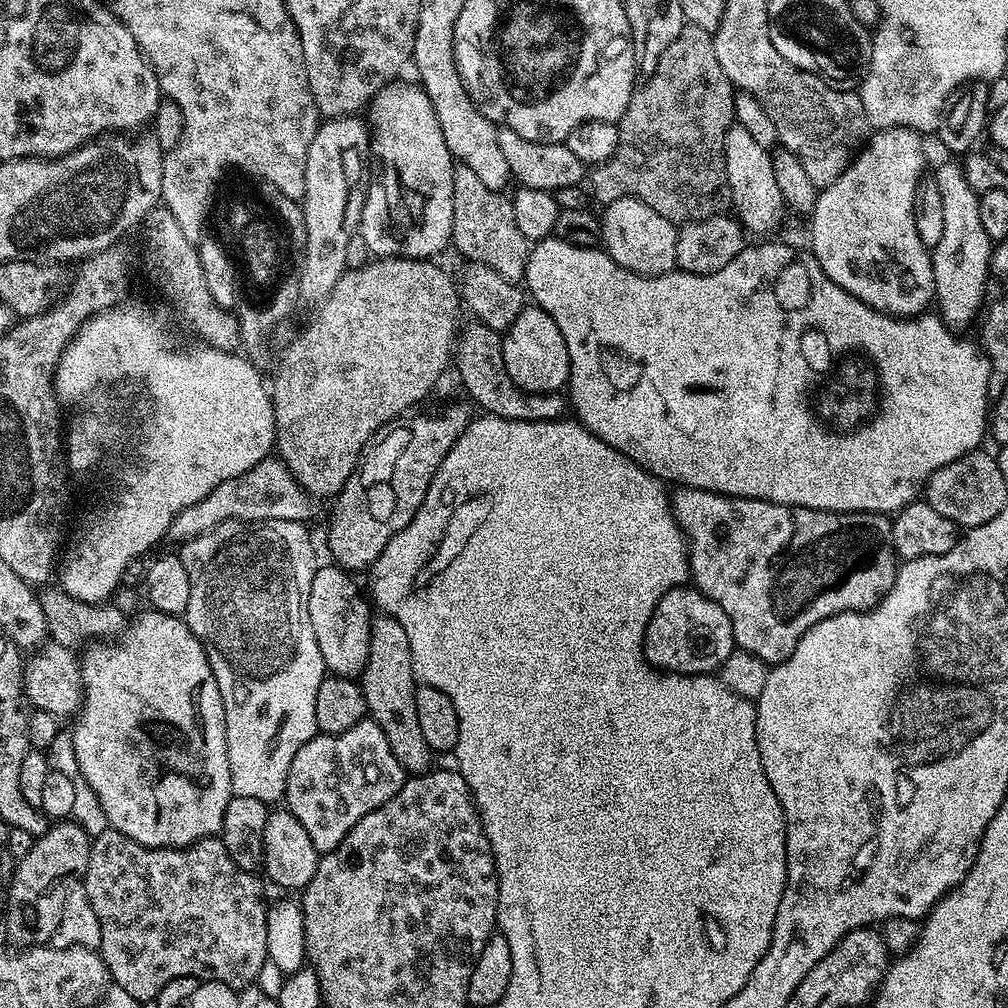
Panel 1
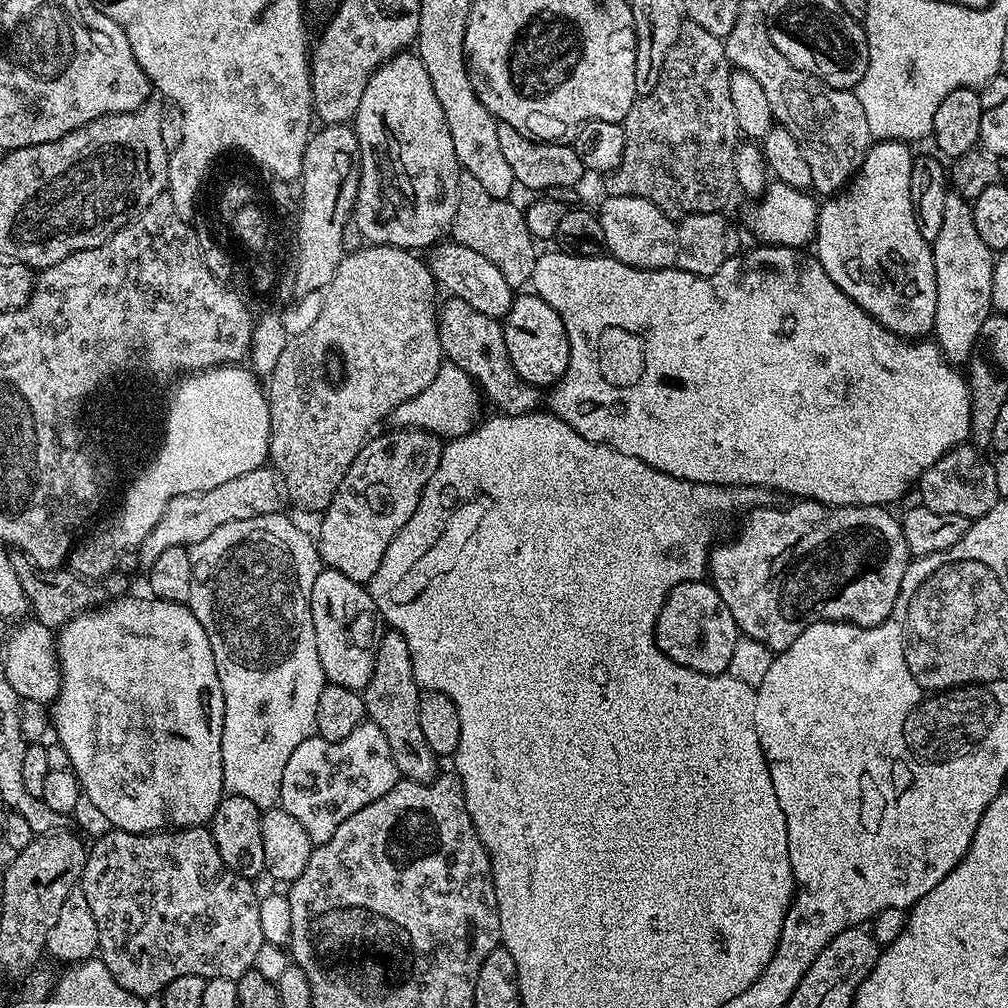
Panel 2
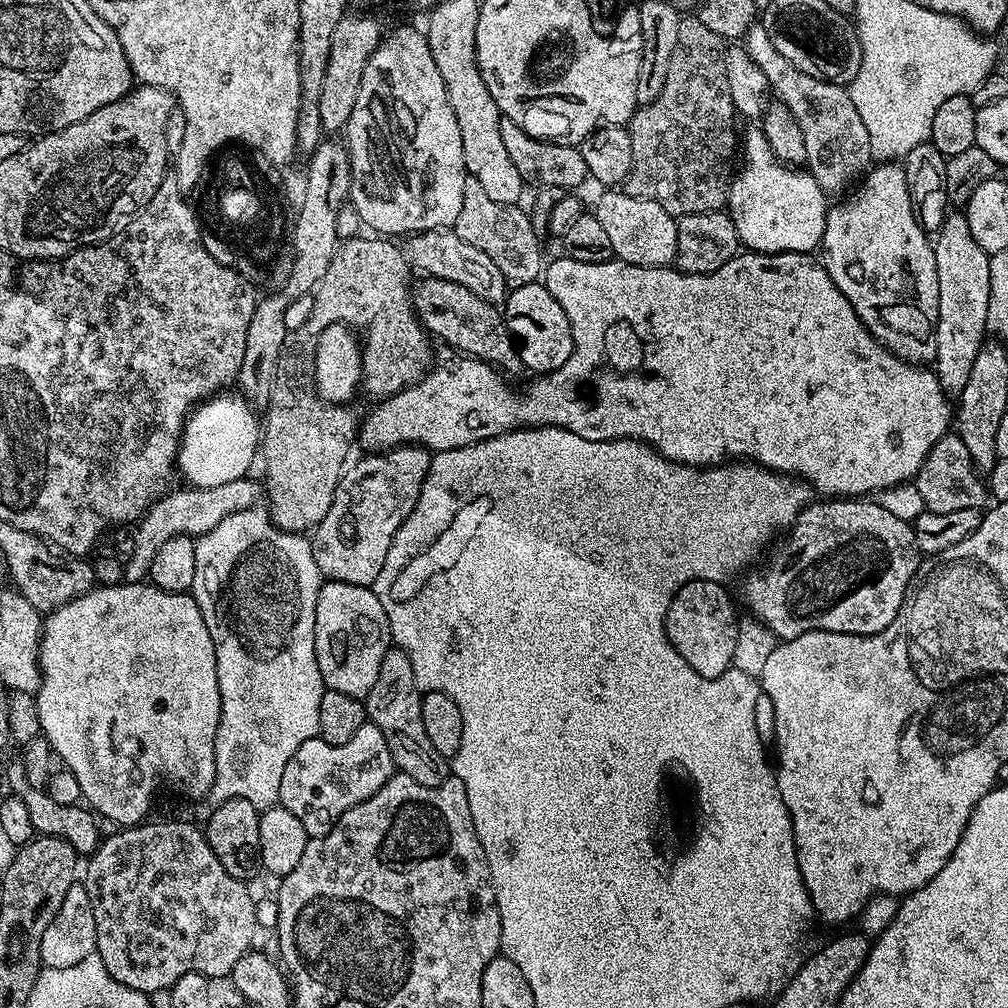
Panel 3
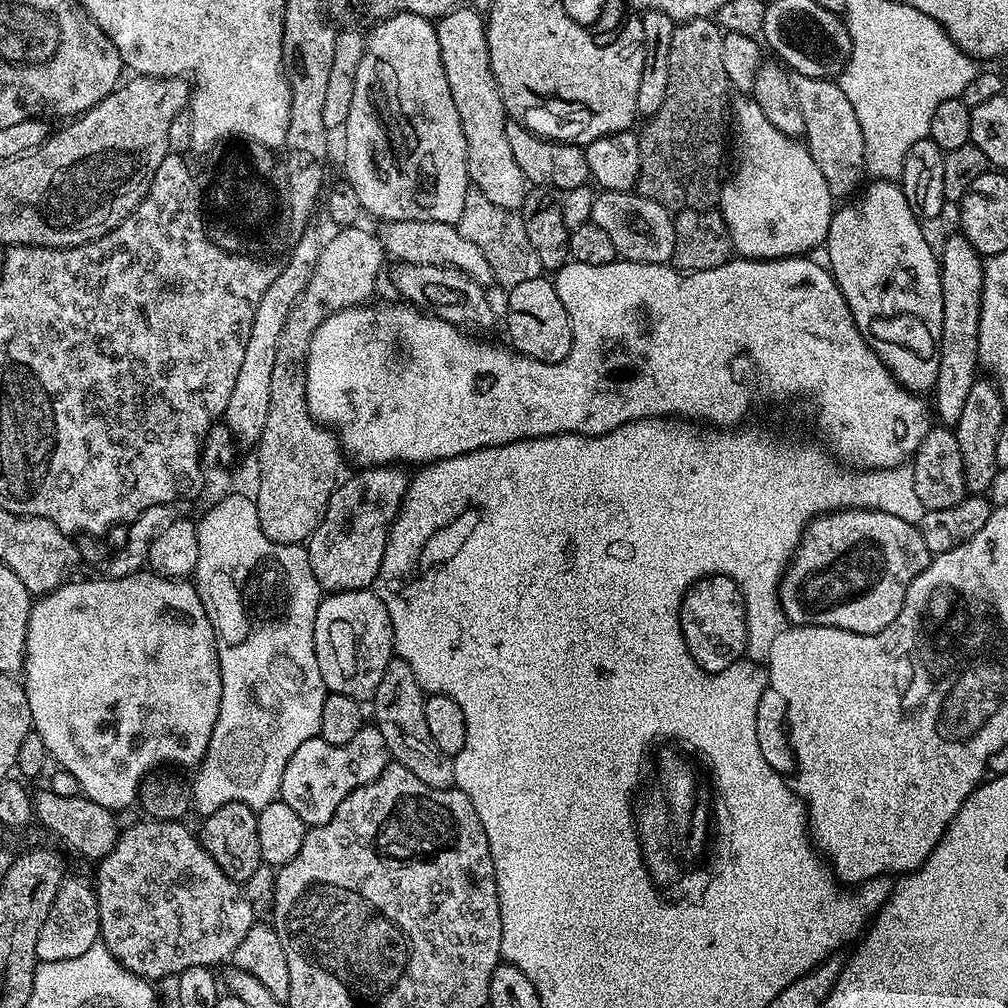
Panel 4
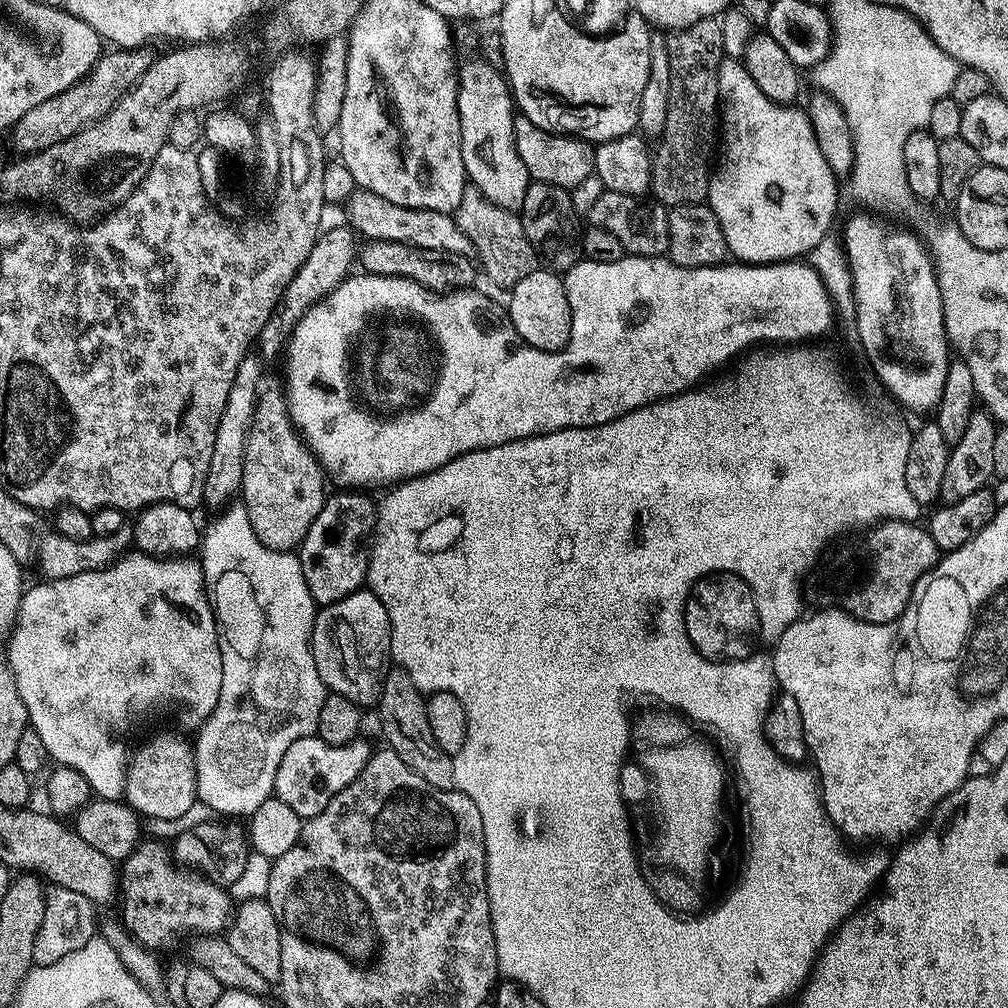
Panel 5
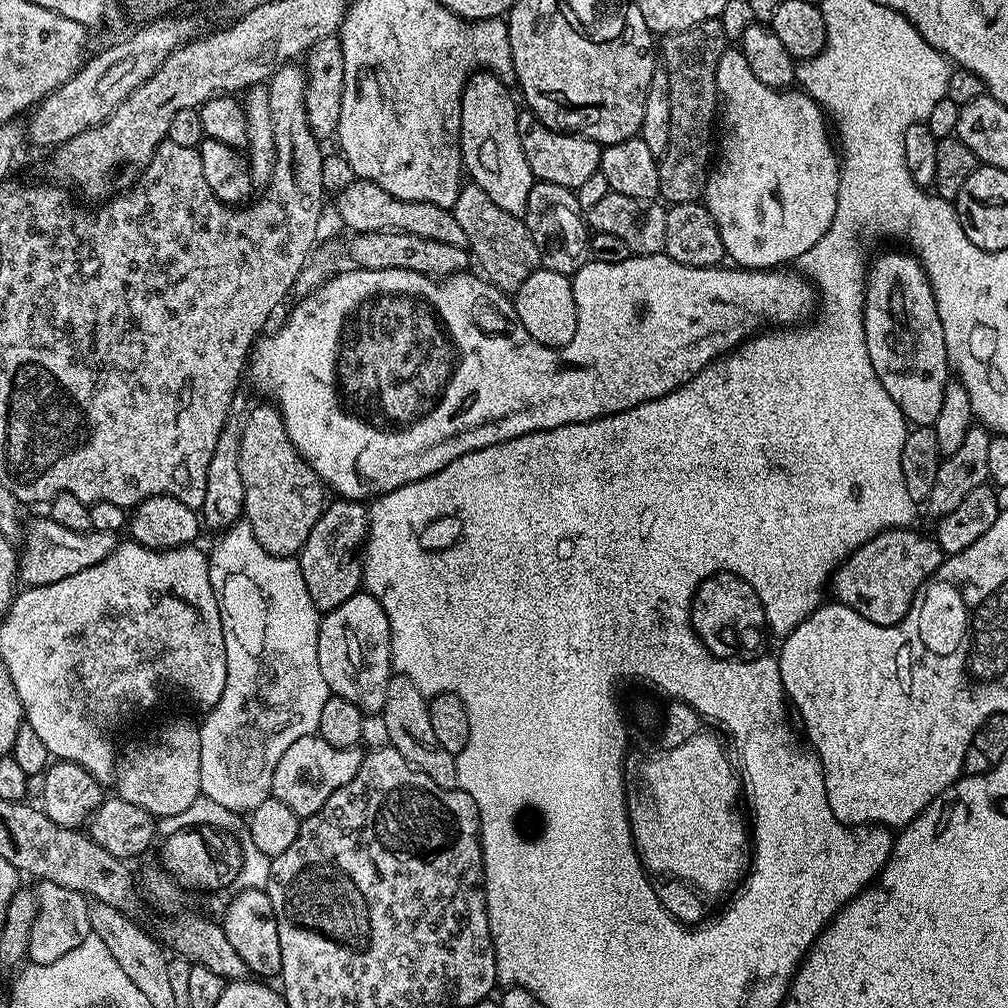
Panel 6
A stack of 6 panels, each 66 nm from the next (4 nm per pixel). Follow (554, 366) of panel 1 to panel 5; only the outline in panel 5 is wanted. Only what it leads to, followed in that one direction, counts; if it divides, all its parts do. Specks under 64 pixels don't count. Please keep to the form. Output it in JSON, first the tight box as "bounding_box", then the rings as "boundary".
{"bounding_box":[506,270,574,352],"boundary":[[[537,270],[526,274],[526,278],[507,293],[506,319],[527,344],[543,352],[562,351],[568,344],[574,323],[574,304],[568,301],[568,292],[560,280],[563,279],[551,270]]]}

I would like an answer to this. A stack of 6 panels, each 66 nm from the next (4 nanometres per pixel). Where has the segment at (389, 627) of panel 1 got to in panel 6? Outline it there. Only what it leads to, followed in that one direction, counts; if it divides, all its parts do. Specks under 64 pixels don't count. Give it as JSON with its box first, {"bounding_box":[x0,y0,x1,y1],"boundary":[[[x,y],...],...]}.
{"bounding_box":[382,674,456,789],"boundary":[[[393,674],[386,686],[386,702],[382,713],[384,719],[384,732],[388,735],[387,743],[406,758],[406,762],[413,764],[430,782],[435,782],[437,786],[455,789],[456,783],[456,758],[450,754],[450,750],[445,750],[434,735],[433,728],[430,727],[430,714],[428,713],[428,700],[423,692],[410,682],[410,678]]]}

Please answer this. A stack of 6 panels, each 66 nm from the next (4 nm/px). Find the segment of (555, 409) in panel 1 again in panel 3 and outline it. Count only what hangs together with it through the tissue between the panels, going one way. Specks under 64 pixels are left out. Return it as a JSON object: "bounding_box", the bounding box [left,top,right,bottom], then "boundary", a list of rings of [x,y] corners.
{"bounding_box":[412,276,521,373],"boundary":[[[433,276],[421,281],[420,285],[412,288],[412,307],[420,317],[420,323],[436,340],[445,340],[450,347],[465,352],[465,357],[480,360],[505,373],[521,371],[520,357],[516,354],[512,336],[497,305],[486,303],[478,298],[478,294],[470,294],[470,290],[458,282],[439,280]]]}

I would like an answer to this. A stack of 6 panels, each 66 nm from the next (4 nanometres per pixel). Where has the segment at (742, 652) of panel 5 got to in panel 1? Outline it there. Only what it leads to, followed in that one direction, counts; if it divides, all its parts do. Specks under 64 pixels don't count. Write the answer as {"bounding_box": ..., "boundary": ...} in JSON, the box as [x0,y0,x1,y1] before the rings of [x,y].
{"bounding_box":[642,586,736,676],"boundary":[[[692,586],[672,588],[662,594],[652,613],[647,616],[645,626],[642,628],[642,643],[644,657],[648,659],[653,668],[665,672],[679,672],[682,676],[703,676],[715,673],[724,663],[726,658],[736,648],[736,639],[732,633],[730,618],[726,618],[726,610],[718,606],[709,596],[704,596]]]}

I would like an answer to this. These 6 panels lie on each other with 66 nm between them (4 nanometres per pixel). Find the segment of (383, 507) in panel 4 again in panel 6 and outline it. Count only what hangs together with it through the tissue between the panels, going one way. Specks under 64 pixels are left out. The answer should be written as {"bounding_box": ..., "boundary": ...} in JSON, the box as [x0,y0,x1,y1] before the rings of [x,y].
{"bounding_box":[298,498,368,613],"boundary":[[[336,498],[320,513],[310,538],[301,546],[298,559],[306,590],[321,613],[334,610],[354,593],[361,591],[364,579],[362,549],[368,538],[368,508],[359,500]]]}

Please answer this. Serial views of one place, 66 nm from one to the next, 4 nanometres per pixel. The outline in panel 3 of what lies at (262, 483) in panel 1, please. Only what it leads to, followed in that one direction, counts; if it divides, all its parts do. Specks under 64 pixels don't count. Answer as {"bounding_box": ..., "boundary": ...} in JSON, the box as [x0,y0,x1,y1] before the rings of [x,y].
{"bounding_box":[124,478,262,584],"boundary":[[[252,478],[235,480],[234,482],[222,482],[222,486],[210,486],[209,488],[194,488],[191,486],[177,487],[160,499],[155,500],[148,507],[148,511],[140,517],[135,525],[136,532],[131,533],[134,542],[134,556],[128,564],[124,565],[124,580],[130,584],[141,583],[147,577],[150,570],[150,562],[154,562],[154,554],[169,538],[175,536],[191,536],[199,538],[205,536],[222,518],[238,510],[257,507],[262,496],[262,488],[252,481]]]}

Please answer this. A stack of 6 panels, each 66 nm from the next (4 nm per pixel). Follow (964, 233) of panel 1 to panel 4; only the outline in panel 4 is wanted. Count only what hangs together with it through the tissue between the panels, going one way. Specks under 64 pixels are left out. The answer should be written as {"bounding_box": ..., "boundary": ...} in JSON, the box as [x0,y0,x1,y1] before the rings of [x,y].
{"bounding_box":[934,234,984,426],"boundary":[[[955,234],[956,236],[952,236],[949,238],[948,241],[944,244],[944,249],[939,249],[938,252],[938,259],[940,261],[940,281],[942,282],[942,294],[944,295],[944,317],[942,318],[942,334],[940,335],[940,361],[938,362],[938,378],[936,379],[936,386],[934,389],[934,397],[936,396],[936,404],[934,400],[934,412],[935,415],[938,417],[939,423],[944,426],[955,426],[958,422],[958,418],[962,418],[962,409],[964,407],[964,403],[966,403],[966,394],[970,394],[970,386],[974,386],[974,382],[978,378],[978,372],[976,372],[976,368],[978,369],[978,365],[980,364],[980,355],[977,354],[978,350],[978,330],[980,329],[980,299],[982,298],[982,290],[984,289],[984,260],[982,259],[980,253],[974,250],[974,246],[970,241],[963,234]]]}

